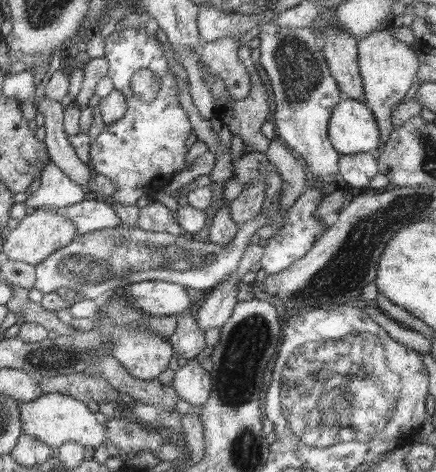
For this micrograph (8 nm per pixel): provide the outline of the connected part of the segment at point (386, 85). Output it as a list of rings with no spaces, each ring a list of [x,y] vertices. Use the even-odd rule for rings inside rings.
[[[390,24],[358,41],[358,68],[366,95],[364,103],[377,119],[380,143],[385,143],[394,131],[391,112],[416,82],[416,75],[420,69],[418,55],[415,47],[393,36]]]

